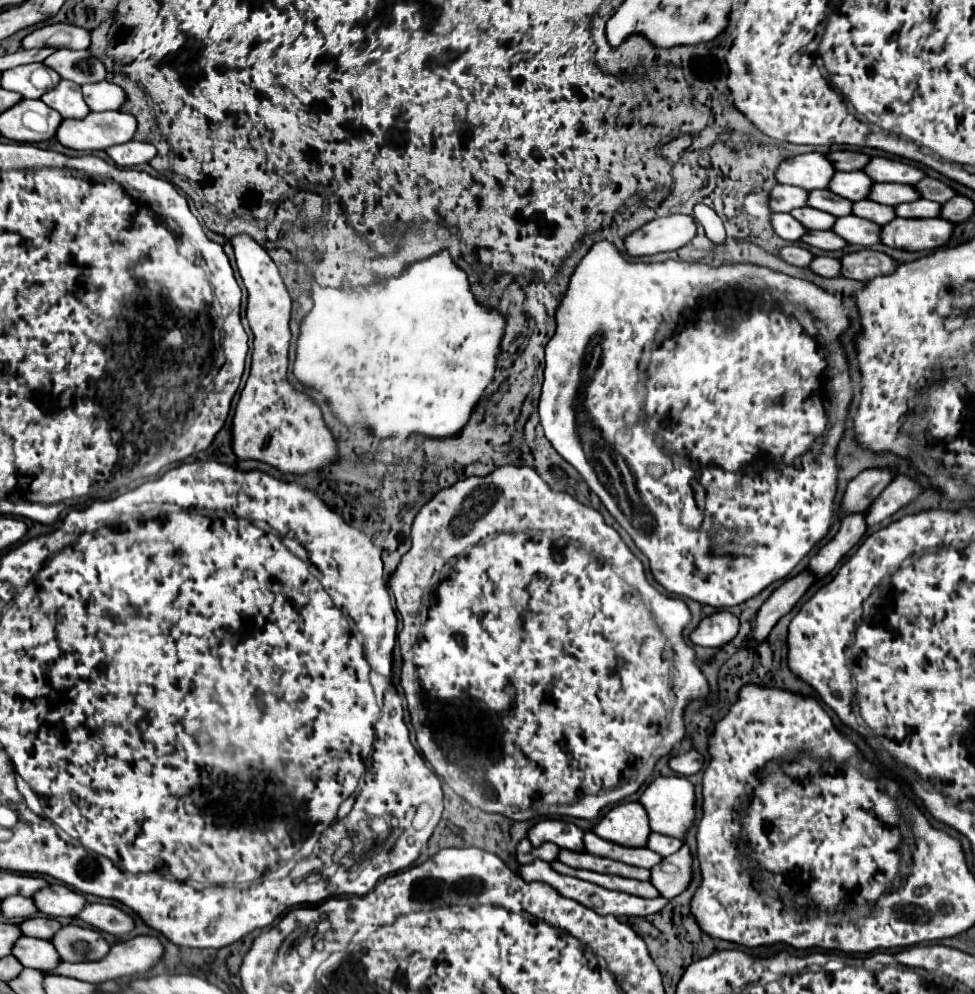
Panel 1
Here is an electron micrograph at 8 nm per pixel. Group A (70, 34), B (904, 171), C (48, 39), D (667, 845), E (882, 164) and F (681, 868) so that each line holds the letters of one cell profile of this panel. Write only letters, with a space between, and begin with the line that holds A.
A C
B E
D
F

